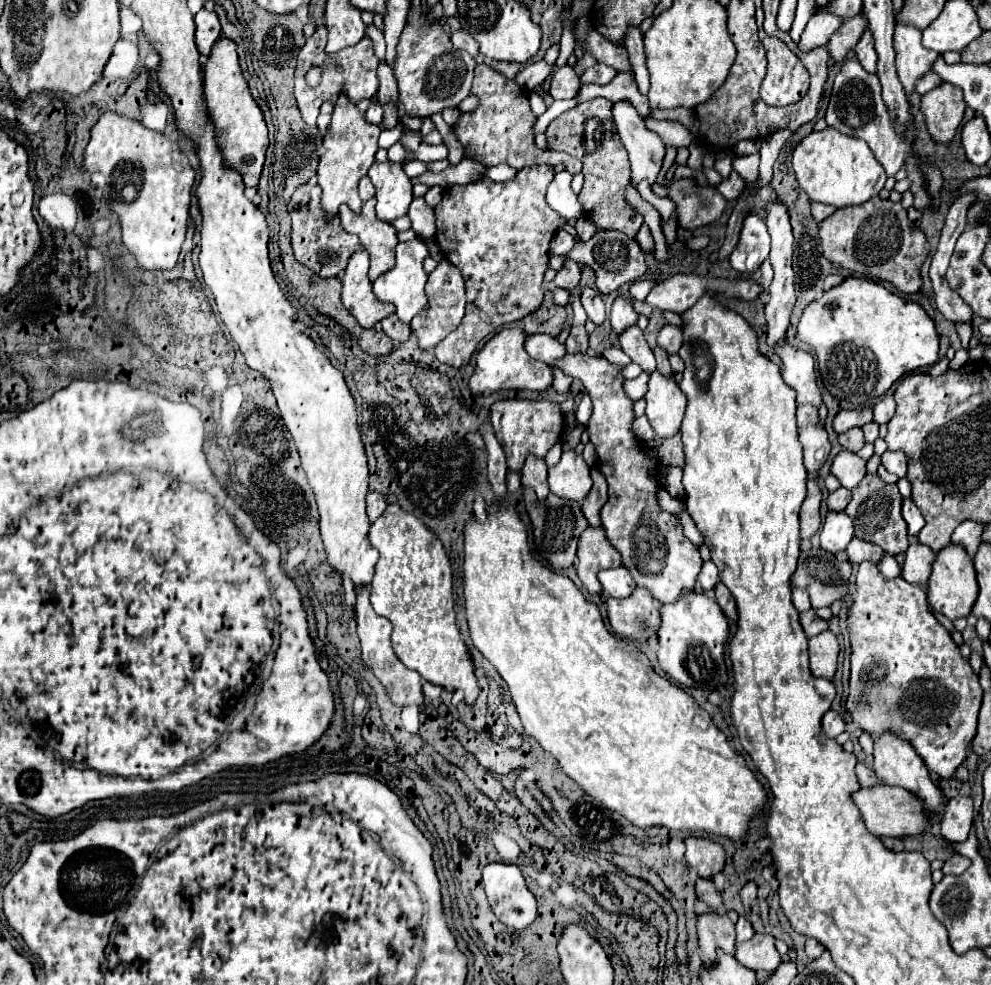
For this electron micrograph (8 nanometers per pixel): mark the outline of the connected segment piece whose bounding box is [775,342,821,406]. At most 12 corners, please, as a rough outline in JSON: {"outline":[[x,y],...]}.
{"outline":[[783,342],[781,374],[797,404],[821,404],[813,356]]}

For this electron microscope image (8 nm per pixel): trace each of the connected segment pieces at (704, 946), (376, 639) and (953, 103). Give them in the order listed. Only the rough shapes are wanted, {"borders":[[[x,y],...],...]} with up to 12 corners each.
{"borders":[[[701,914],[699,954],[715,964],[717,950],[735,956],[735,926],[727,914]],[[355,588],[363,662],[393,704],[423,708],[421,676],[391,648],[391,622]],[[943,82],[921,96],[925,126],[949,144],[965,116],[963,92]]]}

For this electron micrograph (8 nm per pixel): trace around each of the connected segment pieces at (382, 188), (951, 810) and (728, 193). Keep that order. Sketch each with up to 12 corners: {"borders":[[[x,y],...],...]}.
{"borders":[[[375,162],[379,218],[405,216],[413,184],[395,162]],[[951,798],[945,806],[941,836],[965,842],[973,824],[973,800]],[[739,174],[717,186],[725,200],[737,200],[745,188],[745,180]]]}

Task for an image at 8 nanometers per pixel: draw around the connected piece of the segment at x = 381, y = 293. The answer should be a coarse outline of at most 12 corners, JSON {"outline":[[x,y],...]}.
{"outline":[[421,238],[397,244],[397,264],[373,282],[405,324],[425,308],[429,248]]}

